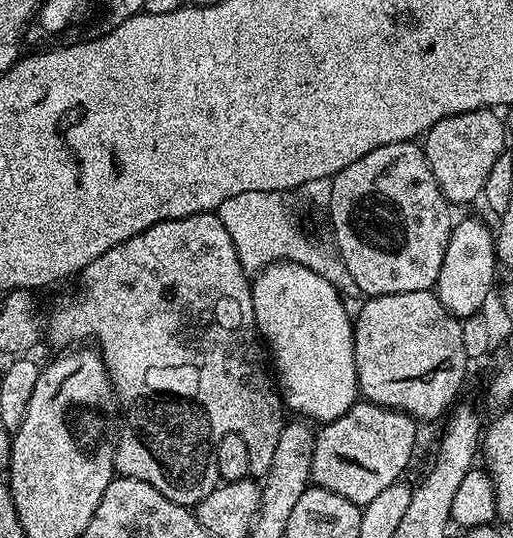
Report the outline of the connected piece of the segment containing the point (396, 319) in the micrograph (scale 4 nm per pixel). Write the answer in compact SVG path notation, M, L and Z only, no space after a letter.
M433 291L372 296L365 303L353 317L359 393L369 403L392 408L395 412L406 412L415 421L441 421L459 399L458 391L466 376L468 359L461 338L462 320L450 313Z

